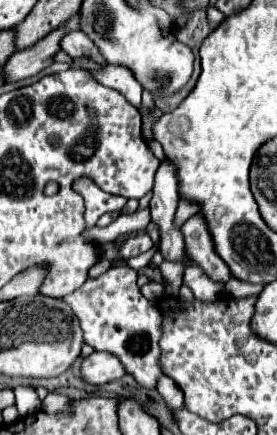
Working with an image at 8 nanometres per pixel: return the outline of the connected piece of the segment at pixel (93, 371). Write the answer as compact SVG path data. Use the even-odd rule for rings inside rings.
M92 353L84 357L80 365L80 375L88 385L104 385L108 381L120 379L124 375L122 363L108 353Z

